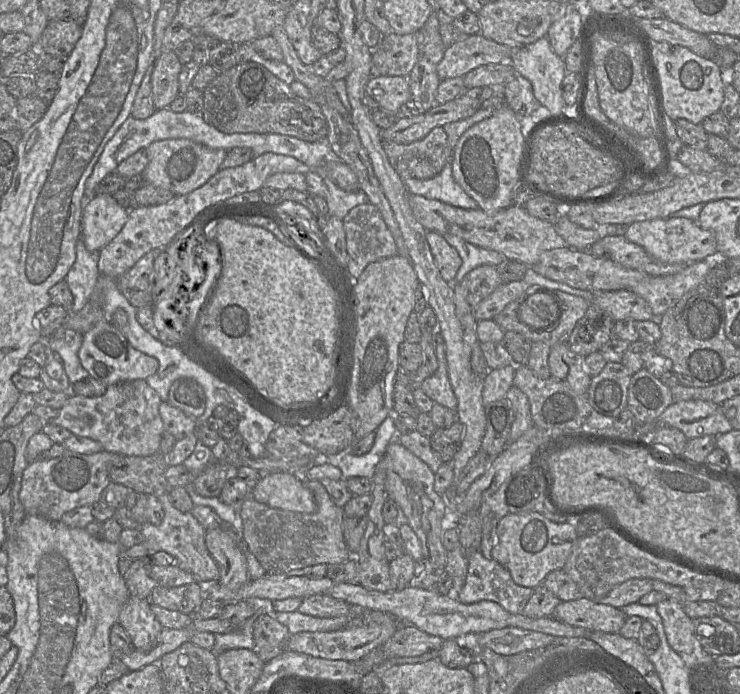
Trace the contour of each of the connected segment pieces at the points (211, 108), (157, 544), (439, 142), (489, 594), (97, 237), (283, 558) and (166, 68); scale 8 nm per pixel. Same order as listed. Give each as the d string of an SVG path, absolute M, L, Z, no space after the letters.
M256 62L237 64L222 72L203 90L203 120L225 134L274 133L295 137L306 142L328 140L329 127L319 104L294 94L288 84L278 79L264 66Z
M173 487L158 488L152 492L162 504L164 519L160 525L141 524L140 531L144 537L143 544L151 557L156 552L166 552L176 560L176 565L193 575L196 582L217 582L220 578L219 568L208 551L205 542L206 529L198 522L191 512L181 512L170 501Z
M443 126L435 127L424 138L410 144L382 141L382 146L403 181L408 178L433 178L449 161L452 162L453 148Z
M481 551L468 554L468 568L458 600L464 604L488 600L501 605L512 614L523 614L523 609L533 594L533 589L517 585L507 568L494 559L486 559Z
M111 194L95 195L82 210L81 237L89 251L99 251L121 231L128 219L129 209L121 206Z
M304 481L304 484L311 491L317 504L317 510L311 514L273 508L257 502L251 495L244 499L241 508L243 538L267 574L283 574L321 564L334 565L351 558L343 535L344 509L334 503L320 481Z
M174 51L159 53L151 75L152 99L156 110L168 108L180 95L178 76L182 66Z

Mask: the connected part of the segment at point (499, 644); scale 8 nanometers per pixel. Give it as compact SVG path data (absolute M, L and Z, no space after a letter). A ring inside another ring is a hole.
M518 627L493 629L483 634L468 633L455 638L456 643L479 657L479 647L486 647L498 654L512 655L533 650L552 643L555 636Z

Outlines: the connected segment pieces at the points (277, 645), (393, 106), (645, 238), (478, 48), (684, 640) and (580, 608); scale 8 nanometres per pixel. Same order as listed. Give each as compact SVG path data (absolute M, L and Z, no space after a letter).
M263 613L253 625L253 651L266 664L287 649L289 637L286 626L273 616Z
M372 76L366 84L366 92L378 103L380 109L393 115L398 115L400 107L411 99L408 79L403 76Z
M668 217L634 222L628 226L624 235L654 259L666 264L692 264L704 259L718 258L715 234L701 227L698 221L683 217Z
M481 33L464 36L446 48L437 65L440 80L462 77L486 64L509 62L513 49L485 38Z
M670 598L656 604L659 615L662 618L665 634L669 645L682 657L689 656L695 645L700 644L695 634L693 619L690 618L683 609L683 604Z
M585 597L560 602L552 617L572 626L608 633L619 633L627 618L621 608Z

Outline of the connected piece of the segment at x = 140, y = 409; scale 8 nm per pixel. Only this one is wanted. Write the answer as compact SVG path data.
M138 379L107 386L102 396L71 395L51 423L66 428L75 436L98 441L103 450L124 456L160 454L160 440L164 431L159 413L162 400L146 380Z

